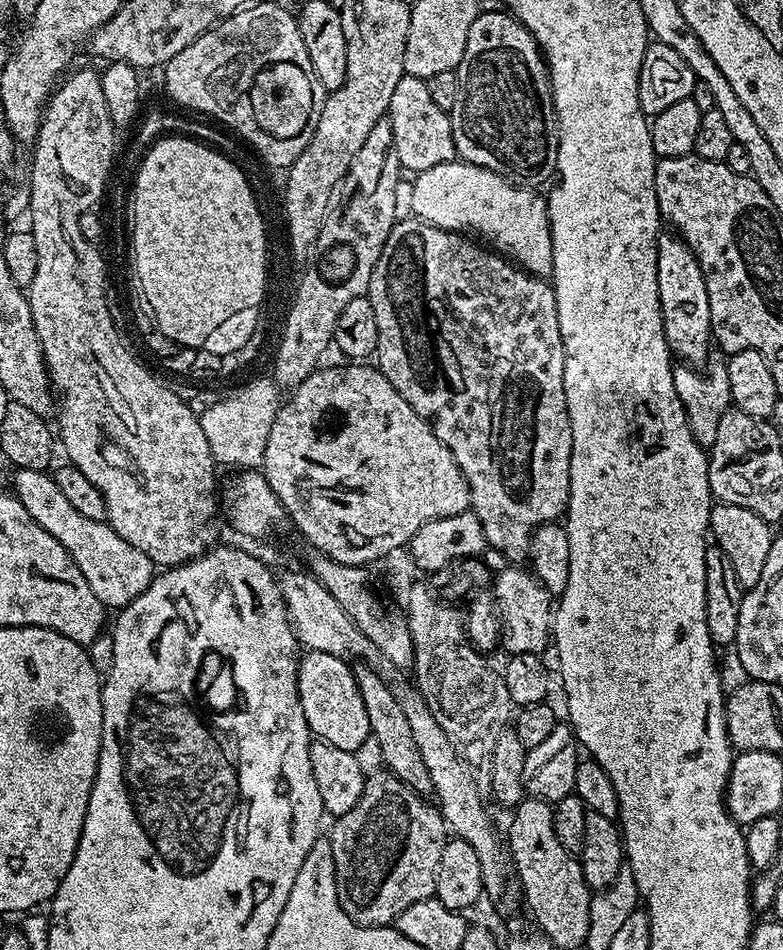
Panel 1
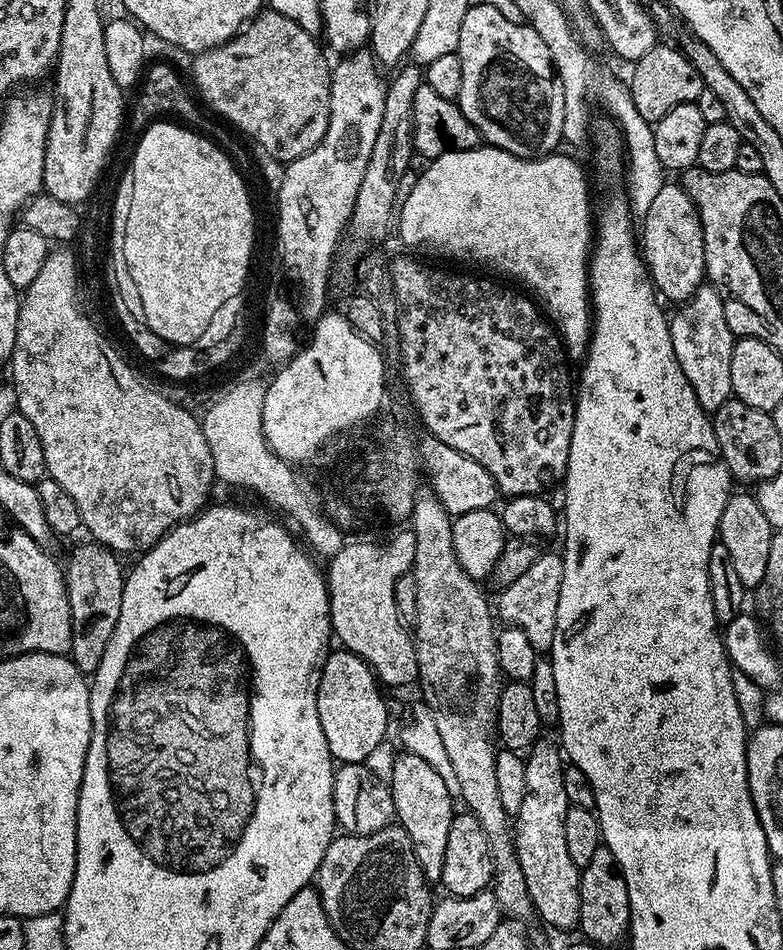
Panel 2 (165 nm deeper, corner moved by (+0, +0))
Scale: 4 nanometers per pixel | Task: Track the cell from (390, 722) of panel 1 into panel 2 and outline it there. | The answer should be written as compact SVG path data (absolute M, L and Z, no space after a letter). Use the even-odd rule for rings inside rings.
M401 751L393 763L390 779L395 819L410 834L414 858L422 866L422 874L430 882L439 881L442 862L446 862L446 841L450 835L450 822L454 815L454 795L446 788L441 775L417 754Z

